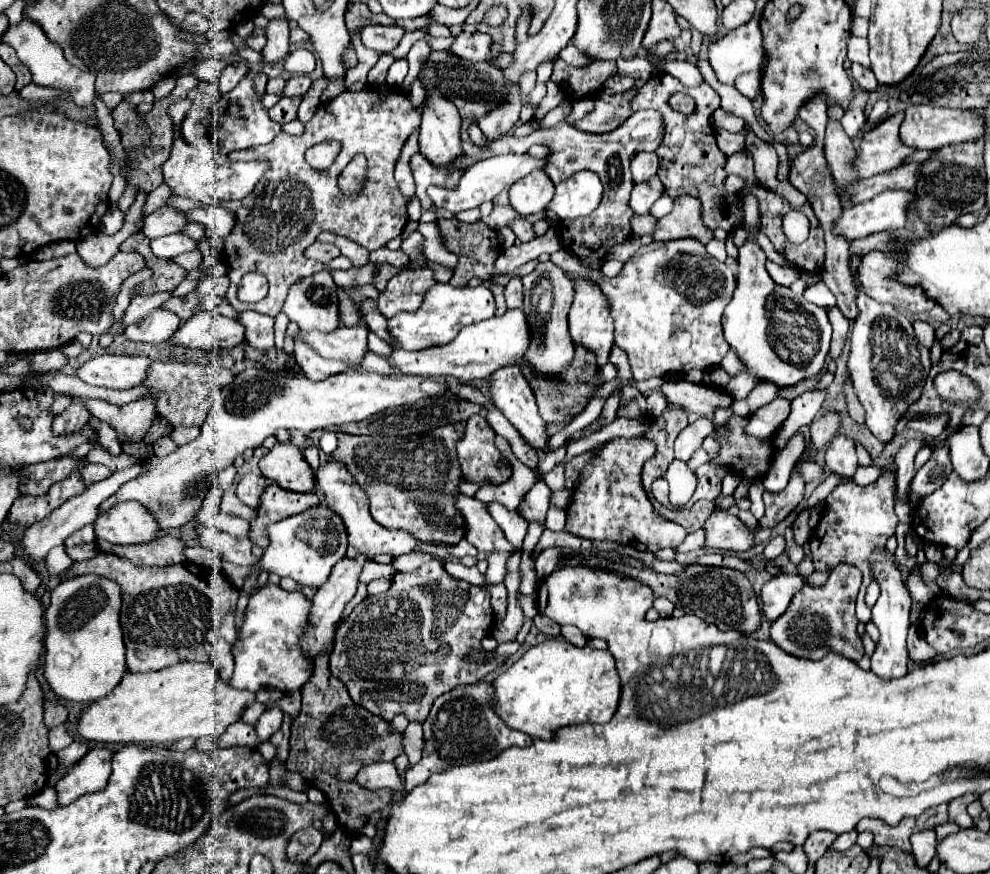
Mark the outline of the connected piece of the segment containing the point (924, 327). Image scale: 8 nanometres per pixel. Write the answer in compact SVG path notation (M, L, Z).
M914 322L914 330L916 330L916 336L918 336L920 344L926 346L926 348L932 348L932 344L936 340L934 328L928 322Z

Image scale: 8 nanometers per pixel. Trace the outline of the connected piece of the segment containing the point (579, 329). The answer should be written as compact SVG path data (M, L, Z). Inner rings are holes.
M578 280L574 284L574 302L568 314L568 330L570 330L570 338L574 342L574 346L584 346L586 350L596 354L598 366L604 366L608 362L610 350L614 346L614 322L612 316L608 312L608 300L604 298L604 294L598 290L598 286L592 280Z

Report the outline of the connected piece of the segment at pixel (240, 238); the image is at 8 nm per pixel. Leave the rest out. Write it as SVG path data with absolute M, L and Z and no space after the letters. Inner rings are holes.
M372 86L362 92L346 90L336 100L318 106L314 118L304 126L302 136L280 132L270 144L228 154L232 160L264 160L270 166L264 178L260 178L260 186L256 186L248 198L222 202L224 208L232 210L236 216L234 230L224 236L220 252L220 260L226 264L226 276L230 278L226 298L234 310L254 310L276 316L282 310L288 288L294 282L326 268L324 264L304 256L304 250L314 244L318 234L324 230L344 234L370 252L384 248L388 240L402 234L408 224L408 200L396 186L394 166L408 136L420 128L422 108L424 106L412 108L410 98L398 90L390 90L384 102ZM324 140L338 140L342 148L334 164L320 172L304 162L304 152ZM356 154L366 156L370 170L366 172L360 194L346 196L338 188L338 176ZM246 272L260 272L268 278L270 292L258 304L242 304L236 298L236 286Z

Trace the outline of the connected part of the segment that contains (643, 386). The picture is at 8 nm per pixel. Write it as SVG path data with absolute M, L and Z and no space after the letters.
M634 378L628 380L628 385L638 388L638 390L644 394L647 391L654 390L660 388L661 385L664 383L664 378L651 378L642 382L636 382Z

